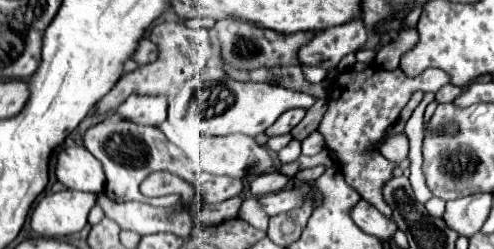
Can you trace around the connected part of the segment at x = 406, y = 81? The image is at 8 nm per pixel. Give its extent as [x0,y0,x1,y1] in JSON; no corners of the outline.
[319,66,449,218]

